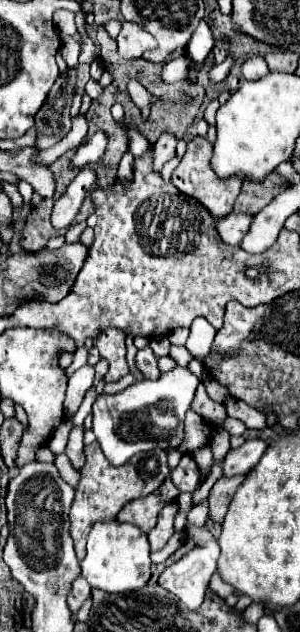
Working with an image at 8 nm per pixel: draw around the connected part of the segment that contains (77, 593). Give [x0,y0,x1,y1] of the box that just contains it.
[67,577,91,613]

